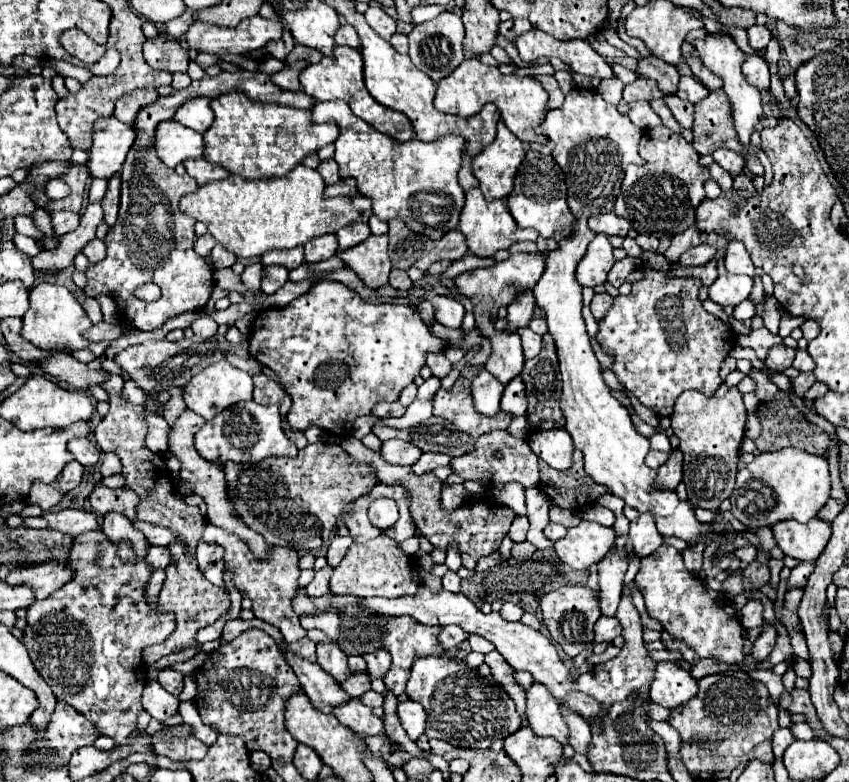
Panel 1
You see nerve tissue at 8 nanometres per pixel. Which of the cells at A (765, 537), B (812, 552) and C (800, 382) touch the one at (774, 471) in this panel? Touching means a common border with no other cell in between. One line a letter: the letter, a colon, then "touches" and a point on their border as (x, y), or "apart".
A: touches (762, 525)
B: touches (794, 519)
C: apart

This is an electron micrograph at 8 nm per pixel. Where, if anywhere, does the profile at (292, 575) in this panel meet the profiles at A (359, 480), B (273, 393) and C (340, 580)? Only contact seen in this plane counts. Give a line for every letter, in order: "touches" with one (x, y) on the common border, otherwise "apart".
A: touches (287, 547)
B: apart
C: apart

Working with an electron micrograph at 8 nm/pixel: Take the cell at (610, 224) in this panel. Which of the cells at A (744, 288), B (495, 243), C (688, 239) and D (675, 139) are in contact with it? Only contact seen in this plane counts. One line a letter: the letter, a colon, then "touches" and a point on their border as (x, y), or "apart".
A: apart
B: apart
C: apart
D: touches (622, 216)

